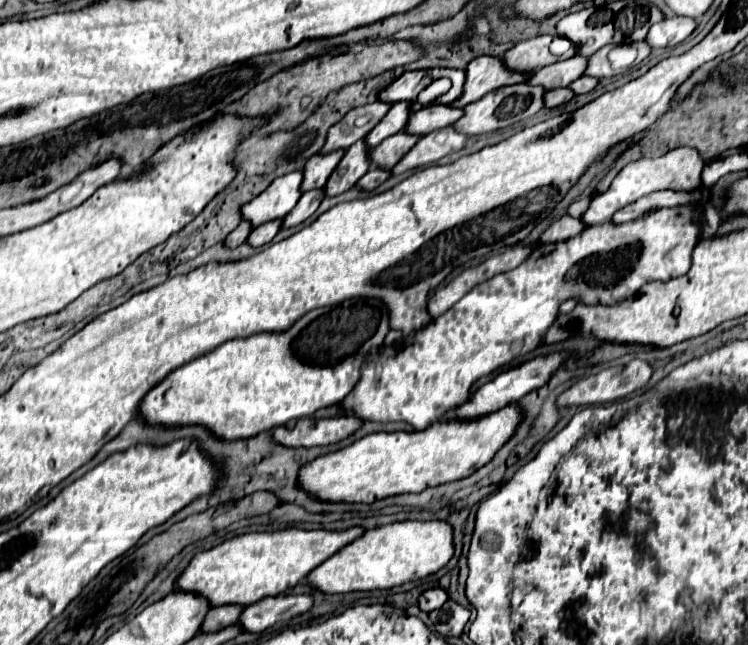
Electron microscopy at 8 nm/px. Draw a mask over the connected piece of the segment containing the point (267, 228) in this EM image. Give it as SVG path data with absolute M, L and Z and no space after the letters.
M272 220L272 222L266 222L266 224L252 228L252 234L248 236L248 244L252 248L260 248L260 246L268 244L276 236L276 232L280 230L280 224L282 224L282 220Z

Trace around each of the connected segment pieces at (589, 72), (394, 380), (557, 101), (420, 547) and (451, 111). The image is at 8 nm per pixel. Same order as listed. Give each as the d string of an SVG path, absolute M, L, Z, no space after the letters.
M604 46L604 48L600 48L596 54L592 54L588 58L588 66L586 66L586 72L584 72L586 76L594 76L594 78L610 78L610 76L614 76L614 70L610 68L608 58L606 58L610 48L612 46Z
M680 146L670 150L664 156L642 156L630 164L626 164L616 178L612 180L610 188L602 194L596 194L582 216L586 228L568 240L554 242L554 244L540 244L532 250L526 262L518 268L496 274L494 278L474 286L460 302L456 302L448 312L432 320L426 328L414 334L414 338L404 340L400 350L392 356L374 354L362 366L362 378L356 388L344 398L342 406L352 410L358 418L370 422L390 422L390 420L404 420L412 424L416 430L424 430L442 416L446 416L456 406L462 406L470 398L470 386L494 372L496 368L508 364L510 360L528 354L530 350L538 348L554 324L558 316L558 306L568 300L576 298L580 304L596 306L596 304L616 304L624 298L630 298L640 290L640 286L652 280L672 280L684 276L688 266L692 264L692 250L696 248L700 234L702 234L702 214L704 204L682 204L674 208L660 208L650 212L650 216L626 222L626 224L612 224L612 216L624 208L626 204L636 202L638 198L654 192L654 190L676 190L676 192L692 192L702 186L700 172L704 168L704 160L700 158L696 148Z
M554 88L554 90L548 90L544 94L544 106L546 108L554 108L554 106L560 106L560 104L566 104L572 96L574 96L574 92L570 88Z
M404 520L366 530L364 536L344 546L332 558L314 568L308 584L324 594L344 594L356 590L384 590L402 586L412 580L426 578L428 574L444 568L454 556L454 530L446 520Z
M430 104L420 108L418 112L412 112L404 132L408 134L416 134L416 136L424 136L432 130L450 126L452 122L456 122L462 116L462 110L452 108L452 106L442 106L442 104Z

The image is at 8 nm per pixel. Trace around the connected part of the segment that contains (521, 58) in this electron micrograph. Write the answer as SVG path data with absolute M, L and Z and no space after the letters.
M536 36L530 40L518 42L516 46L512 46L510 50L504 52L504 56L502 56L504 66L514 72L534 72L542 66L554 64L558 60L564 60L564 58L570 58L572 54L576 54L576 50L570 50L562 58L556 58L548 50L550 42L552 42L552 36Z

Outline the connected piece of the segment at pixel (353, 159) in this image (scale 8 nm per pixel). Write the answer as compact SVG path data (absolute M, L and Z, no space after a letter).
M358 140L344 152L342 160L330 174L324 194L328 198L332 198L332 196L338 196L338 194L350 190L368 172L368 168L370 168L370 158L368 158L366 144L364 144L364 140Z

